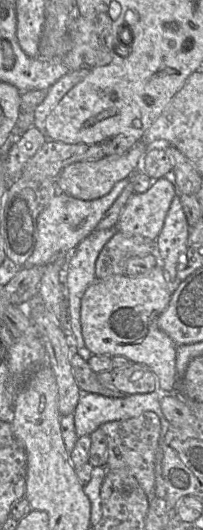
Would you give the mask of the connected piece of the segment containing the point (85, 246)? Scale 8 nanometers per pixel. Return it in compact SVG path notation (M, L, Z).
M116 228L95 230L82 240L72 252L65 272L67 288L69 334L73 349L88 361L92 353L87 349L81 329L81 302L86 289L96 280L95 264L104 245L117 232Z

